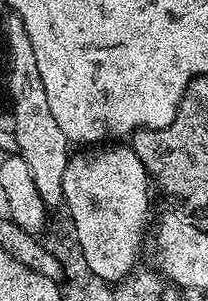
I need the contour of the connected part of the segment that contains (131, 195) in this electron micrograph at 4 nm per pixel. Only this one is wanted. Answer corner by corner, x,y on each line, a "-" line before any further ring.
130,146
115,149
87,149
72,154
67,170
63,173
63,191
66,210
69,209
70,222
77,231
77,237
89,271
99,275
108,283
122,281
136,268
136,261
141,249
143,229
149,211
149,189
151,183
142,161

